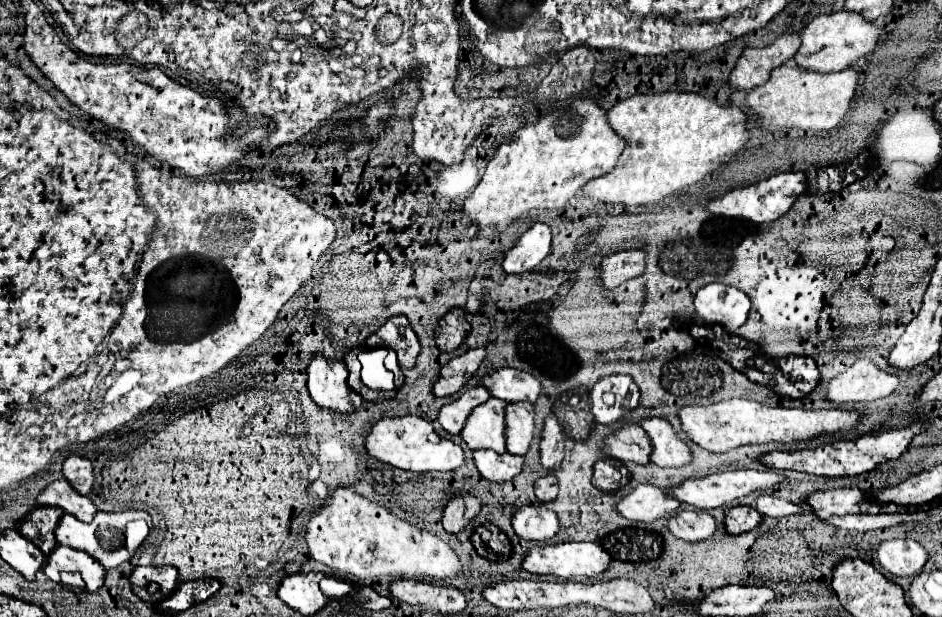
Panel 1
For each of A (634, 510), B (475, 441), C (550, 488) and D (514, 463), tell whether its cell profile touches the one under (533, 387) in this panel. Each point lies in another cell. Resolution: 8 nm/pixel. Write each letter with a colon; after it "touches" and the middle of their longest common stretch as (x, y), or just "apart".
A: apart
B: touches (498, 398)
C: apart
D: apart

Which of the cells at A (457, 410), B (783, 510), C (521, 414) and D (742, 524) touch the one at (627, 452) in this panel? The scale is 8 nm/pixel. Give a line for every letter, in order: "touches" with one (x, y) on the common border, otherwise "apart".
A: apart
B: apart
C: apart
D: apart

